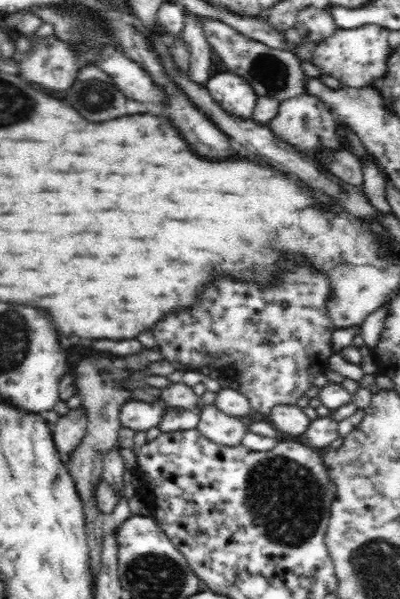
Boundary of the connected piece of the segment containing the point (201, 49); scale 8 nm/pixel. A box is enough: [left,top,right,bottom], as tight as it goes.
[182,17,212,87]

